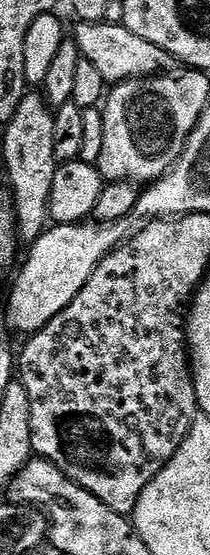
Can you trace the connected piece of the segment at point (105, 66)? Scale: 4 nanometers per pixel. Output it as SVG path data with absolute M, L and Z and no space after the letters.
M78 22L74 27L73 40L79 48L79 56L84 61L93 63L101 79L108 86L114 87L122 81L130 81L133 77L158 77L167 75L176 68L177 62L169 51L157 47L157 43L149 43L149 39L141 39L141 35L133 35L122 23L85 23Z

